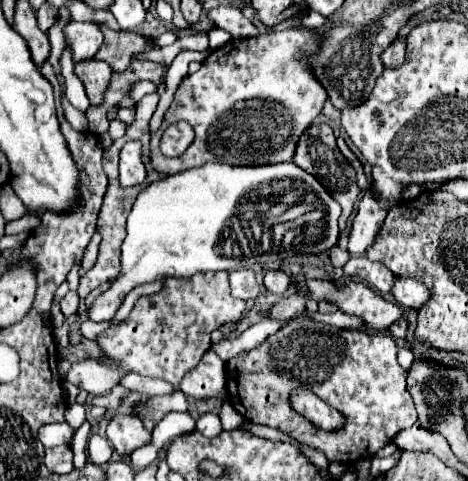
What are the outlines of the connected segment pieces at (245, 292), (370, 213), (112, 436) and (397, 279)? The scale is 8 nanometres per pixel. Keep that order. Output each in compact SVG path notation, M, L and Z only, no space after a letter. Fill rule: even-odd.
M246 268L230 272L230 290L232 290L234 298L246 300L246 302L254 300L260 294L260 286L254 278L254 272L246 270Z
M362 200L362 202L364 206L358 206L350 230L350 242L348 242L350 254L364 252L372 244L376 230L382 226L382 220L386 218L386 210L380 210L380 206L376 206L374 200Z
M114 416L108 424L106 434L120 456L128 456L136 448L150 442L150 432L144 430L138 416Z
M394 276L394 286L392 286L392 296L396 302L404 308L422 308L430 298L432 292L418 280L404 278L404 276Z

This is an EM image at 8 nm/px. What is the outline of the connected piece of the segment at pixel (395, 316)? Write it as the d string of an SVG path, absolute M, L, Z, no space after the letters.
M304 280L310 296L320 302L328 300L336 304L342 312L354 314L364 318L366 326L370 326L376 332L386 332L394 322L398 322L404 312L398 308L398 304L382 298L378 292L374 292L370 286L362 282L351 281L350 284L338 288L334 282L328 280Z

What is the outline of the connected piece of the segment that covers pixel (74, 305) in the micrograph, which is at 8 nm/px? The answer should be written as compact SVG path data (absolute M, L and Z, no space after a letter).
M68 292L60 302L62 312L78 312L78 306L80 306L80 298L76 292Z

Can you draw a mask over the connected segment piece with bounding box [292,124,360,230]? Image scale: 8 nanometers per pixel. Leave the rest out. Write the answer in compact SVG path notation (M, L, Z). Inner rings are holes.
M310 124L310 126L302 132L302 136L300 136L298 144L296 144L296 152L294 152L292 162L296 162L302 170L306 170L306 172L312 174L318 182L322 182L322 184L328 188L328 192L340 202L340 206L342 206L340 230L344 230L350 212L352 212L354 204L358 202L358 192L360 192L360 188L356 186L356 174L354 174L352 166L346 162L346 158L342 156L342 152L340 152L340 156L338 156L338 146L336 146L332 128L330 128L328 124Z

